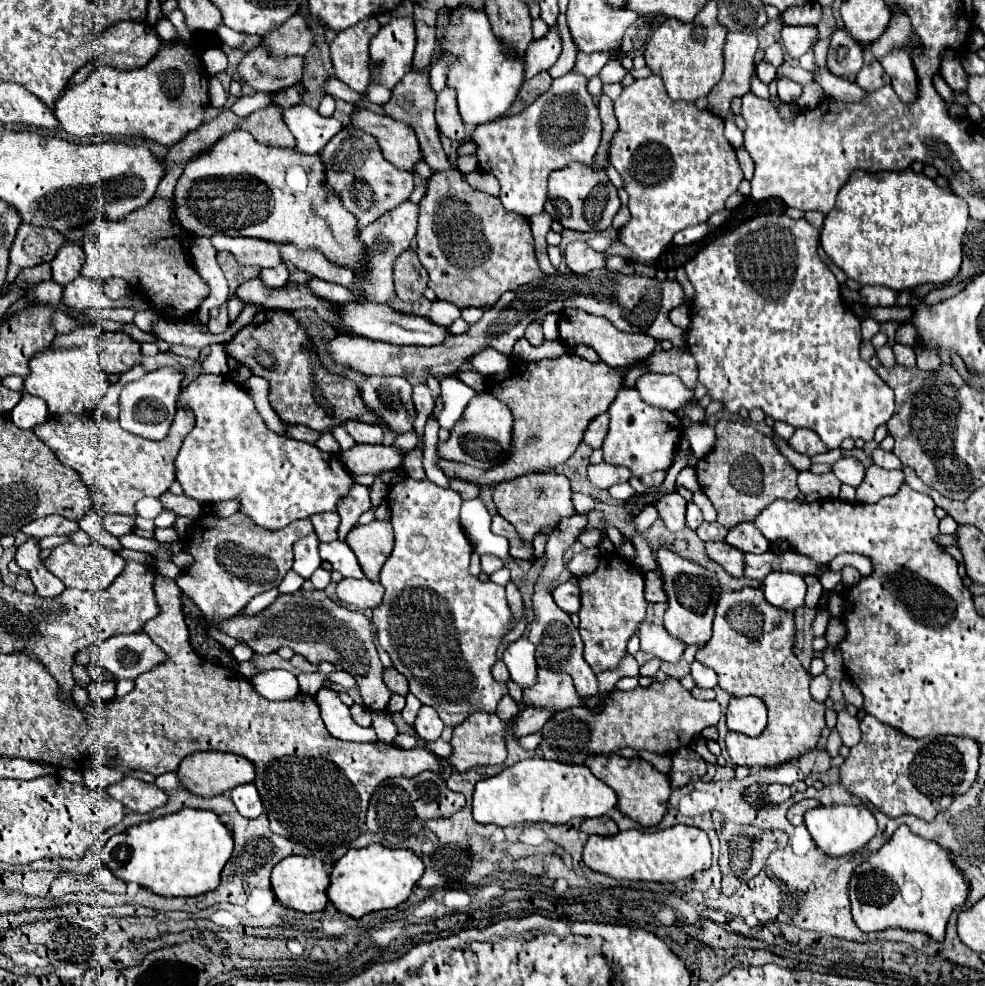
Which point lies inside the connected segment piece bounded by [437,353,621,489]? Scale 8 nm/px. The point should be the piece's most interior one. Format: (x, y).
(552, 400)

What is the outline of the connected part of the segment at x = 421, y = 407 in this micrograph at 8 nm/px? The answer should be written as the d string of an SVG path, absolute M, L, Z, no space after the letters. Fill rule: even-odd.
M419 383L413 387L413 403L415 403L415 411L417 411L417 417L415 417L415 431L417 433L423 433L423 427L425 427L425 421L427 417L431 415L435 403L433 403L433 397L427 389L425 383Z

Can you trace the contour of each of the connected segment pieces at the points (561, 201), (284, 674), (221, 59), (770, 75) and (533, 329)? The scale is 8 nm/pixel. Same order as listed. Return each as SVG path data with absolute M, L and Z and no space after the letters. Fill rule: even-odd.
M599 151L595 155L595 163L591 163L591 165L569 163L563 169L551 171L549 185L547 185L545 211L555 221L559 221L565 229L605 231L611 227L611 221L621 207L621 201L619 201L615 185L609 181L609 177L605 173L605 159L609 159L607 151ZM601 153L605 153L605 155L601 157Z
M261 671L251 683L259 695L271 701L287 701L299 693L297 677L289 671Z
M219 47L207 49L207 51L203 53L203 65L205 65L205 69L207 69L209 75L217 75L217 73L225 71L225 67L227 67L227 57L225 57L225 53L223 53Z
M761 61L761 63L757 65L757 77L759 77L763 83L769 85L769 83L775 79L775 75L777 75L777 69L775 69L771 63Z
M533 323L533 325L529 325L527 329L525 329L525 339L533 345L533 347L539 347L543 341L545 341L545 337L543 337L543 331L541 331L541 323Z

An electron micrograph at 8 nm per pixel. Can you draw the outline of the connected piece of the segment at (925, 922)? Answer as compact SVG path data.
M901 825L879 851L867 855L865 861L853 869L849 881L853 921L863 933L901 927L927 933L935 941L943 941L947 921L953 909L965 905L967 893L969 885L953 865L949 851L915 835L907 825Z

